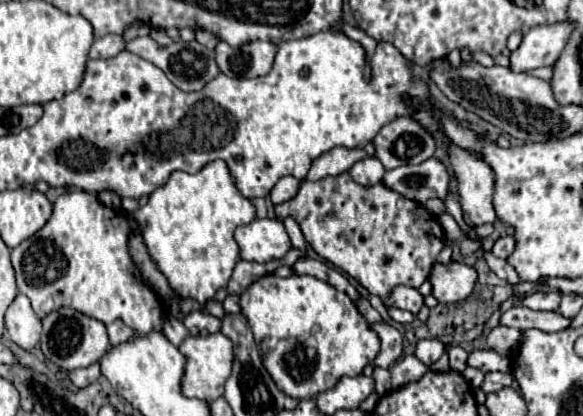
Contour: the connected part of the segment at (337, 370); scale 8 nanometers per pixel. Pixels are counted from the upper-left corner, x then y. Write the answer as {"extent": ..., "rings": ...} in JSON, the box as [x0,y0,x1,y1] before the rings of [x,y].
{"extent":[241,275,379,399],"rings":[[[263,275],[241,293],[241,313],[247,317],[249,327],[259,345],[263,365],[281,391],[299,399],[313,399],[321,391],[331,389],[339,377],[361,375],[365,365],[373,363],[379,353],[379,339],[369,331],[367,321],[357,311],[347,293],[337,291],[329,283],[311,275],[293,275],[281,279],[277,275]]]}

